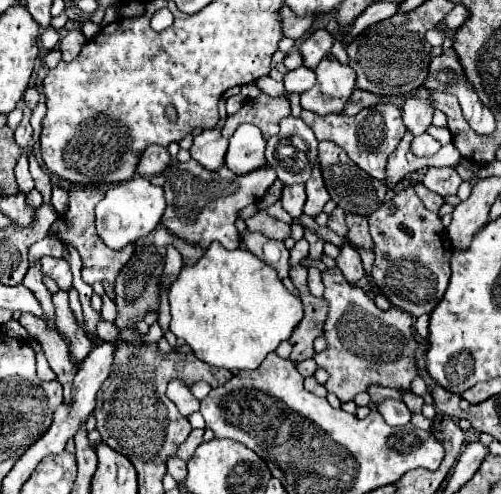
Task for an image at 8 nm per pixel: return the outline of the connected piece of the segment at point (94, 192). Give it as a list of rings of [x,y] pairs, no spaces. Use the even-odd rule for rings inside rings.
[[[97,186],[74,187],[69,190],[69,208],[64,216],[58,216],[56,222],[50,228],[50,234],[58,234],[64,242],[72,244],[82,258],[82,280],[86,284],[94,284],[94,282],[110,282],[114,284],[118,272],[122,270],[122,266],[128,262],[128,258],[134,252],[134,246],[128,244],[126,248],[120,250],[112,250],[108,248],[100,236],[96,236],[95,228],[95,207],[96,204],[104,198],[104,191]]]

